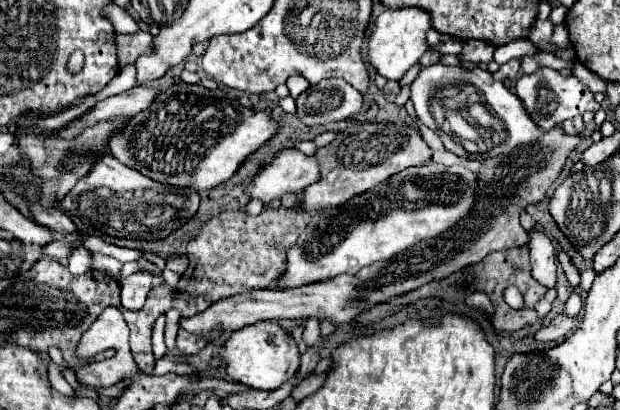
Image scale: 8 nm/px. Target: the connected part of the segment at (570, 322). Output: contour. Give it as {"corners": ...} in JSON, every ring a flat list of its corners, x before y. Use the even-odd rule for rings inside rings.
{"corners":[[558,313,552,323,548,327,542,327,536,331,536,339,538,341,556,341,560,337,566,337,568,333,572,333,576,327,580,325,580,317,568,317,564,313]]}

